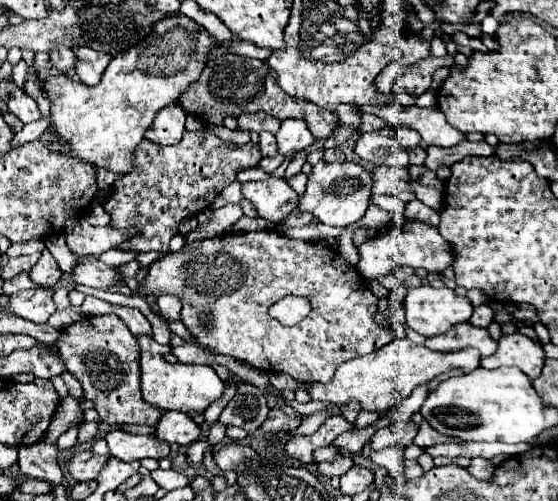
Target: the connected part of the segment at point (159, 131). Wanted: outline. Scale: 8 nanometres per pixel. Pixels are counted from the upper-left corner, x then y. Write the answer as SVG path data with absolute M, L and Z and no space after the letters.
M180 104L164 106L162 110L158 110L144 138L156 144L178 144L184 134L184 120L186 120L186 114Z

